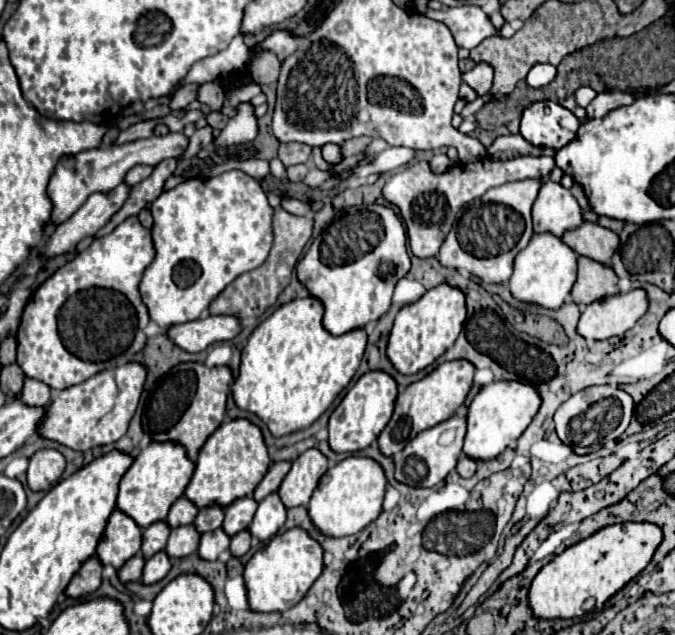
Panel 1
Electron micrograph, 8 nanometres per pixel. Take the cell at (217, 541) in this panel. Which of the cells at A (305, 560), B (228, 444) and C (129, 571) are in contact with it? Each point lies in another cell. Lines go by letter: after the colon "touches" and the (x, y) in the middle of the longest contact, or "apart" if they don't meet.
A: apart
B: apart
C: apart

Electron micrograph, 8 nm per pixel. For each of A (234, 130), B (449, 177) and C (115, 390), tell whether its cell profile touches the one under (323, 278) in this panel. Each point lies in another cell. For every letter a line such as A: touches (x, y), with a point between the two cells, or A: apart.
A: apart
B: touches (404, 227)
C: apart

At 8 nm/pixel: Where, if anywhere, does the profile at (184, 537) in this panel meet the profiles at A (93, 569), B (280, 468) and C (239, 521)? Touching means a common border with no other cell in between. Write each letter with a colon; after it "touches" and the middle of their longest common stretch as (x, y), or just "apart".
A: apart
B: apart
C: apart

